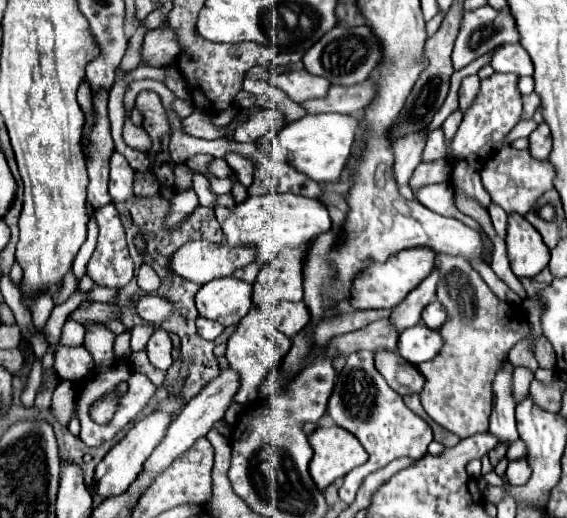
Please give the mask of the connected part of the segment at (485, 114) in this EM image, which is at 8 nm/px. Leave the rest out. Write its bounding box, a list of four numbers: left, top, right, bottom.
[449,72,521,208]

